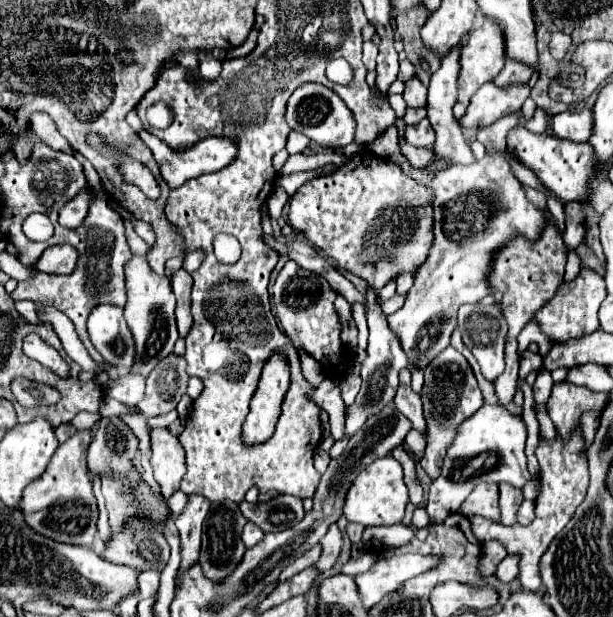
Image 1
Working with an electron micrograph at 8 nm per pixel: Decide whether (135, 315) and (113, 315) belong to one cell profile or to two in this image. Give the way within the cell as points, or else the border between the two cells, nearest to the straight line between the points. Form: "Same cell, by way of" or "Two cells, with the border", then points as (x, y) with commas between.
Two cells, with the border (124, 307), (124, 317), (127, 321), (127, 326), (129, 327), (131, 334), (133, 335), (135, 347), (135, 363), (133, 364), (132, 371)

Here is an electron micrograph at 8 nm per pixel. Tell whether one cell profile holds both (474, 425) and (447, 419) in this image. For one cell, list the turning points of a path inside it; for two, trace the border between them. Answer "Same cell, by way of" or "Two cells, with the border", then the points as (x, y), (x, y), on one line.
Two cells, with the border (444, 459), (447, 448), (453, 442), (458, 425), (461, 425), (469, 416), (473, 416), (475, 412), (478, 412), (479, 408), (484, 406), (484, 403)

